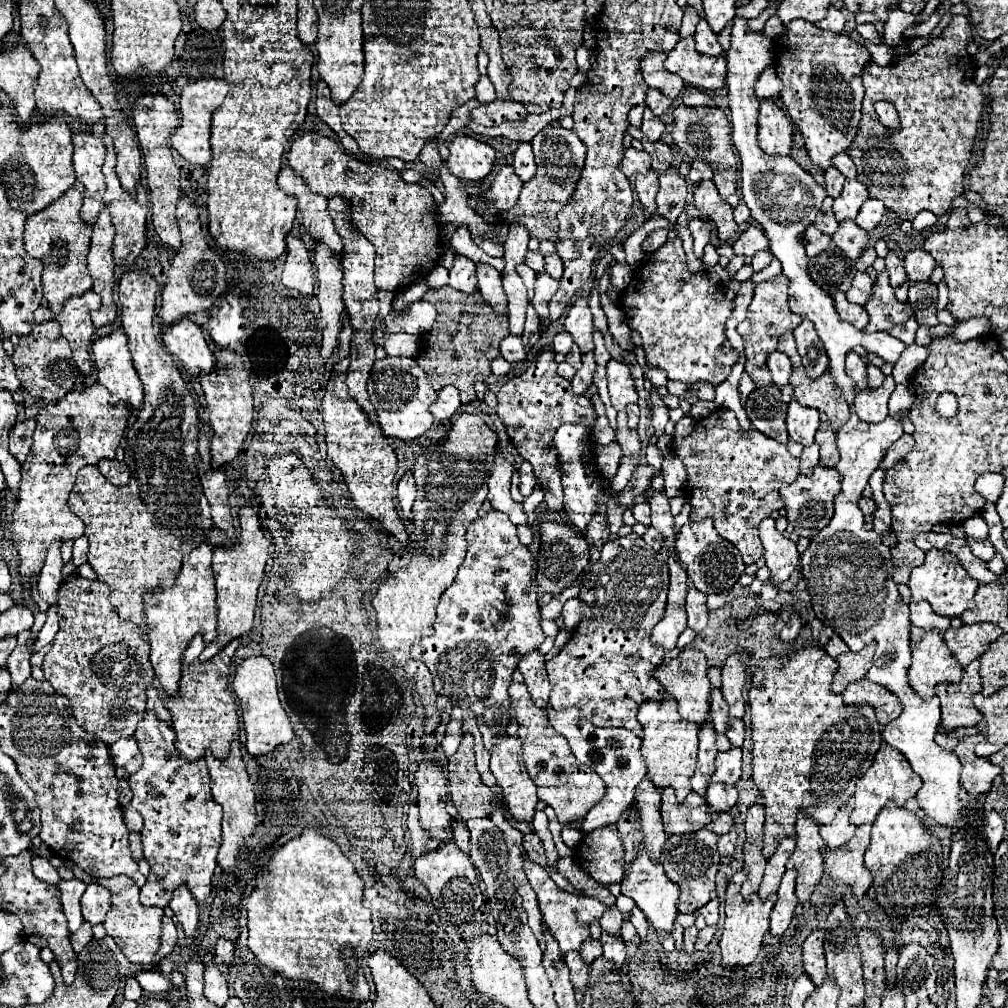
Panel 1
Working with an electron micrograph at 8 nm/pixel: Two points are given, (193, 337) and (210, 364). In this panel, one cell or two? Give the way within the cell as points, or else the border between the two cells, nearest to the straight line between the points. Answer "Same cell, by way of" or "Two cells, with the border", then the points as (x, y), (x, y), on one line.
Same cell, by way of (196, 354)

